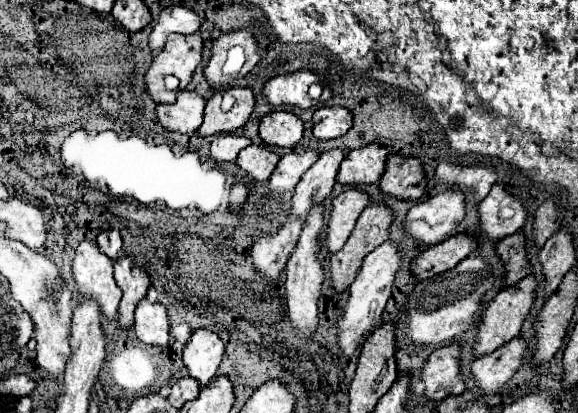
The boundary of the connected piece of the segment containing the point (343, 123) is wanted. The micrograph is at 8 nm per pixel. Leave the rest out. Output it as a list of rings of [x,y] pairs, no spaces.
[[[322,107],[314,111],[314,129],[312,135],[318,141],[336,139],[352,127],[352,115],[344,107]]]

